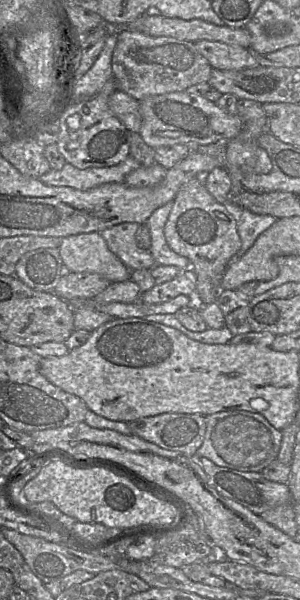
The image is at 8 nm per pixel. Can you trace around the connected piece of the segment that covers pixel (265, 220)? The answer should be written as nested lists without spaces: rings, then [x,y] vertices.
[[[237,205],[235,219],[241,239],[241,248],[236,258],[243,256],[252,247],[258,236],[277,220],[275,216],[255,214]]]

